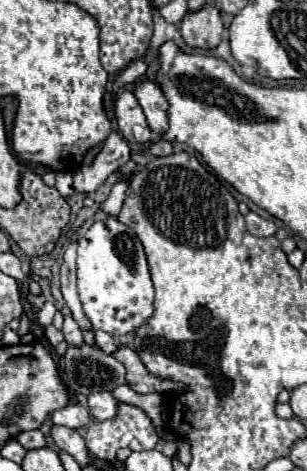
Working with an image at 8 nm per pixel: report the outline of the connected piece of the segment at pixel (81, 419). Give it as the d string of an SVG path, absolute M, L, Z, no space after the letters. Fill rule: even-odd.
M70 404L52 414L52 422L58 426L68 426L68 428L86 428L90 424L90 414L88 408L80 404Z

